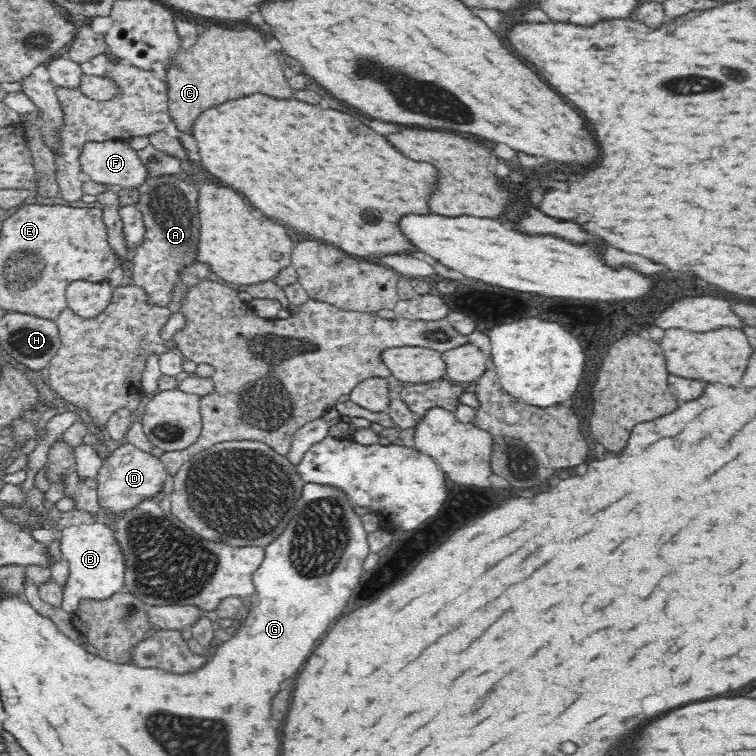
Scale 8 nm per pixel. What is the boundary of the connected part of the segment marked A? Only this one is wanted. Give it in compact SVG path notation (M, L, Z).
M176 175L148 177L139 192L135 207L143 214L146 232L132 258L132 283L150 293L151 304L165 307L172 302L182 272L186 267L198 263L197 244L201 231L198 204L201 202L201 192L195 185Z

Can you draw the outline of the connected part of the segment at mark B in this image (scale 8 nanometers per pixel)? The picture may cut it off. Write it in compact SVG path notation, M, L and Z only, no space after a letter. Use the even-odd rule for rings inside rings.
M109 522L70 525L59 533L60 550L63 558L68 561L69 575L63 588L61 608L65 612L75 613L82 598L104 600L122 592L125 586L125 574L128 560L118 545L118 532Z

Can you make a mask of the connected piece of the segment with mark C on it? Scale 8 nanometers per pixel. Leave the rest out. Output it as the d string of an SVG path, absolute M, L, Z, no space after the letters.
M212 25L200 33L190 50L179 53L184 69L170 68L167 73L168 112L178 130L194 136L196 119L210 108L253 94L272 98L290 98L292 88L282 74L280 62L272 50L266 48L266 36L250 28L223 28Z

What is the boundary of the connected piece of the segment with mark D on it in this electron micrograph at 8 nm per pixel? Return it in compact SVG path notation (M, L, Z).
M126 443L117 447L109 455L103 456L102 467L94 478L97 484L99 509L114 515L125 514L134 510L146 500L151 500L164 489L170 475L165 464L154 453L142 452L133 444Z

